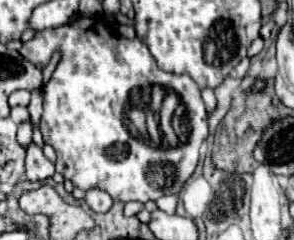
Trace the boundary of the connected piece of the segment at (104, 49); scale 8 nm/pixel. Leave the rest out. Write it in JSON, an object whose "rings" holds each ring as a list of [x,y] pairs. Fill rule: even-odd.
{"rings":[[[76,18],[70,24],[60,28],[42,30],[34,40],[26,42],[20,48],[20,54],[40,70],[49,63],[50,56],[56,48],[62,50],[62,60],[54,72],[56,78],[52,78],[44,88],[44,114],[40,122],[40,132],[44,136],[44,142],[50,144],[58,154],[56,170],[66,180],[70,180],[76,188],[84,192],[98,188],[108,192],[114,200],[120,200],[120,202],[130,202],[130,200],[148,202],[148,200],[158,200],[164,194],[178,194],[182,184],[196,170],[196,164],[200,158],[200,146],[208,138],[208,112],[204,108],[200,88],[188,74],[170,74],[160,70],[148,46],[140,42],[138,38],[128,40],[128,38],[116,36],[102,22],[100,22],[100,32],[98,32],[98,22],[94,22],[90,28],[84,28],[84,30],[82,30],[82,24],[86,24],[86,18]],[[154,82],[162,82],[164,88],[170,86],[170,90],[174,90],[180,96],[182,104],[186,106],[186,120],[190,126],[184,140],[178,140],[176,146],[168,144],[168,158],[164,154],[166,150],[162,150],[166,146],[150,146],[134,138],[124,120],[124,108],[130,100],[130,90],[138,86],[146,86],[146,84],[152,86]]]}

